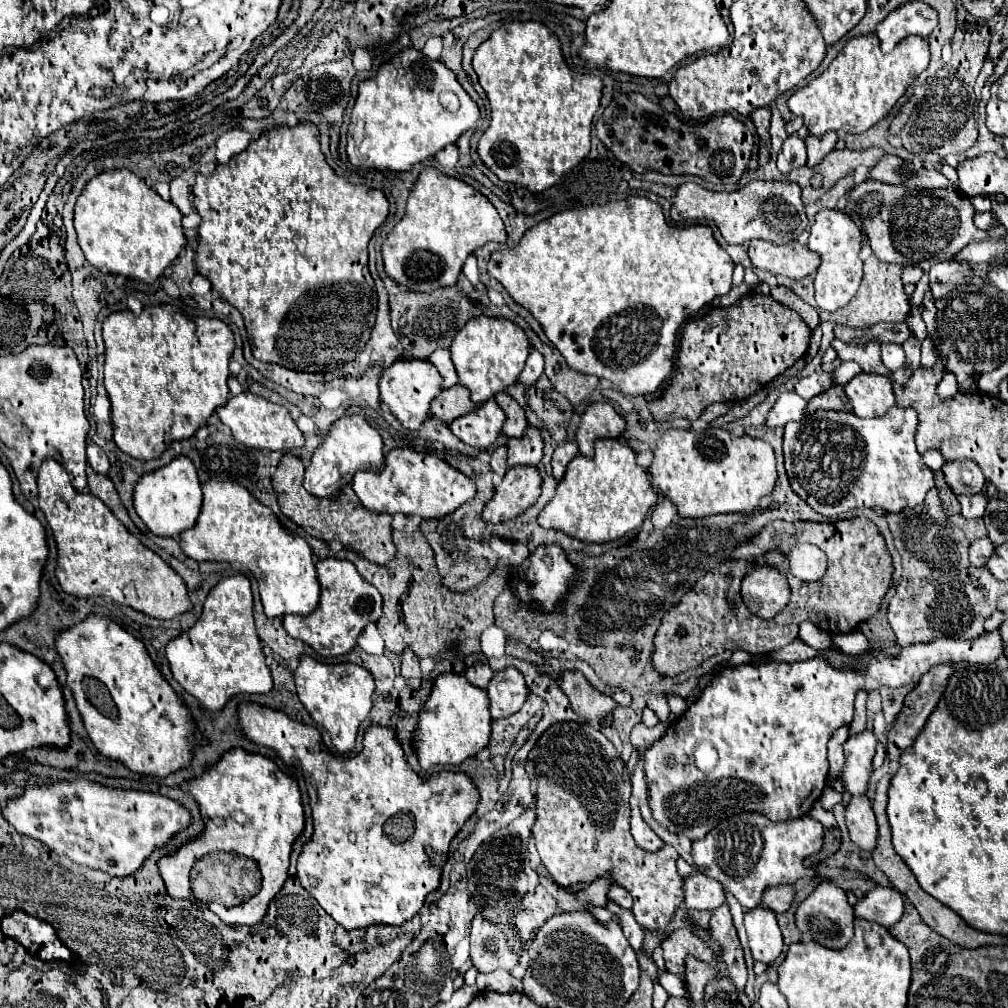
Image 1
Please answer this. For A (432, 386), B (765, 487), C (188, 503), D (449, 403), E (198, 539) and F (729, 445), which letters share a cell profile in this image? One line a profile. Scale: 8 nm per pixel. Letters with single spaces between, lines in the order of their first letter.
A
B F
C
D
E

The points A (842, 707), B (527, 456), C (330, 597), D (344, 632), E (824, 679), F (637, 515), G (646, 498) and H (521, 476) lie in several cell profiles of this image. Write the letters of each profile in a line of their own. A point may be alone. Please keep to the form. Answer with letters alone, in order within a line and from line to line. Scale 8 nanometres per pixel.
A E
B
C D
F G
H

